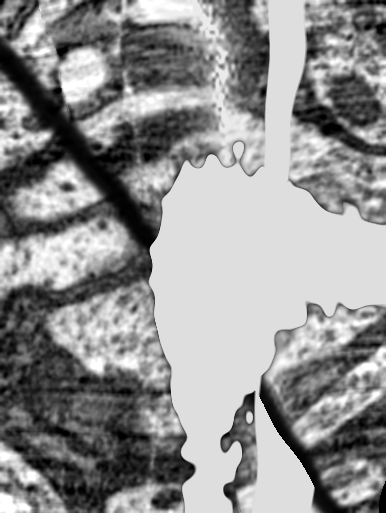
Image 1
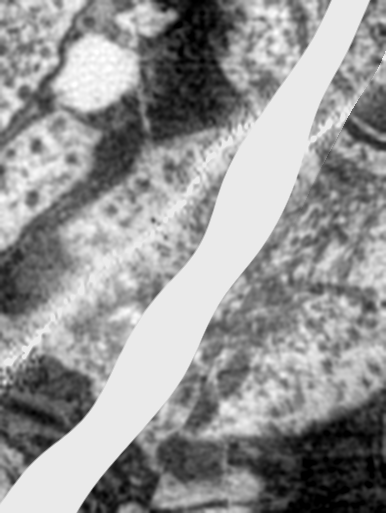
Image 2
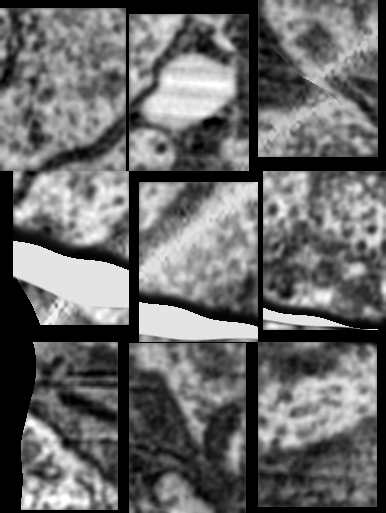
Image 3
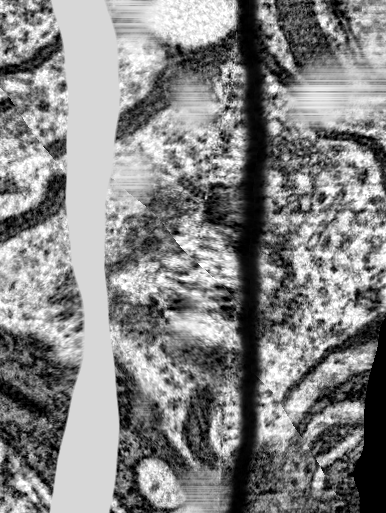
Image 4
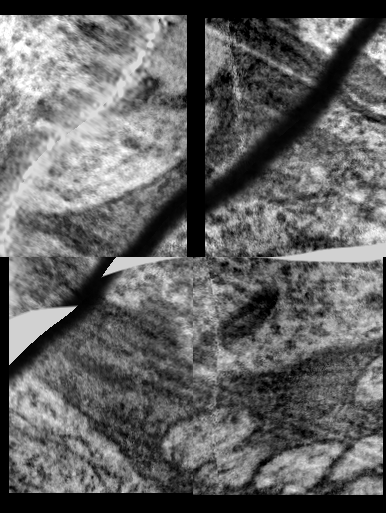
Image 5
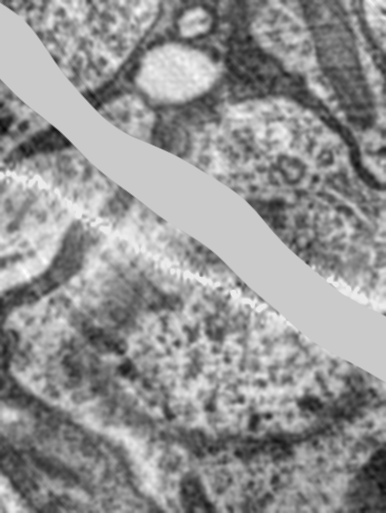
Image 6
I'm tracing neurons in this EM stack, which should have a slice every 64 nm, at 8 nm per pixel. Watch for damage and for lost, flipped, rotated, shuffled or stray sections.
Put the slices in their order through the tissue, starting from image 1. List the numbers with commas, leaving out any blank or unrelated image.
1, 5, 2, 3, 4, 6

